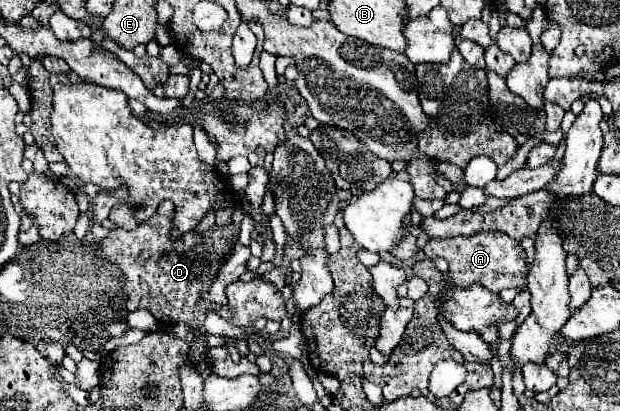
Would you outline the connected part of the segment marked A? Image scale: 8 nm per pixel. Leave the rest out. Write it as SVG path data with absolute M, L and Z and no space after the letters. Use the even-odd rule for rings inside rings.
M481 231L471 237L453 237L453 239L429 239L423 247L423 253L429 259L443 257L449 263L447 275L459 283L459 287L467 283L481 283L491 293L499 293L503 287L519 287L525 289L527 279L527 255L519 241L511 239L507 233L501 231Z

